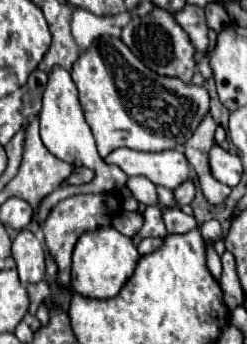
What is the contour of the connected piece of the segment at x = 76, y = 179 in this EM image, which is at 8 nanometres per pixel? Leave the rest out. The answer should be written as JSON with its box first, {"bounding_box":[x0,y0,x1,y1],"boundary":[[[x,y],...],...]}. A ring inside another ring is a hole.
{"bounding_box":[66,167,94,185],"boundary":[[[76,167],[74,173],[66,179],[66,185],[82,185],[82,183],[90,183],[94,179],[94,173],[86,167]]]}

